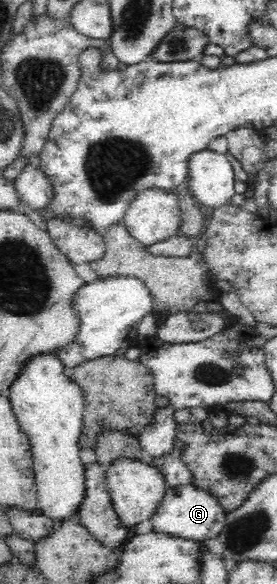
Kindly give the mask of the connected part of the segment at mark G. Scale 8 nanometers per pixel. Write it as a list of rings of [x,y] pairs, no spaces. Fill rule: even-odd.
[[[190,482],[180,486],[167,487],[156,512],[149,520],[154,531],[203,541],[214,538],[222,532],[226,513],[226,509],[220,505],[220,499],[208,487],[198,487]]]

